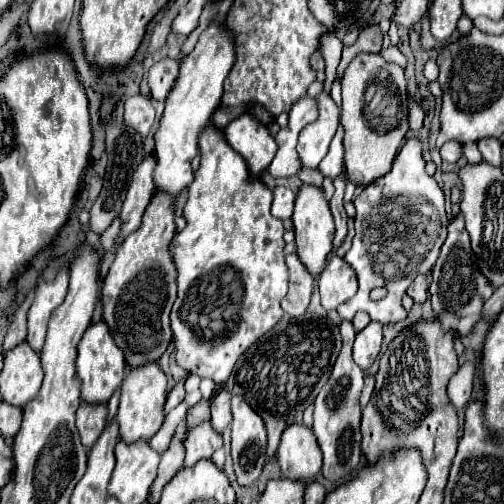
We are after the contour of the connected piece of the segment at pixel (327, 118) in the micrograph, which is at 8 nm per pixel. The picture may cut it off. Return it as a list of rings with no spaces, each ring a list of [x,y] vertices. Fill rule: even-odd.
[[[327,92],[319,94],[319,116],[313,126],[305,126],[299,134],[297,152],[303,168],[317,168],[325,158],[333,134],[339,124],[339,108]]]

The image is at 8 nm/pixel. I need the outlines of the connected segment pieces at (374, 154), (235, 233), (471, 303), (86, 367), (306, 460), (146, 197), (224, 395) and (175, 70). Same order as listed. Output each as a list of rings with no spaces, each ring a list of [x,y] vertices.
[[[357,54],[347,66],[343,80],[343,110],[341,122],[345,126],[345,170],[347,178],[365,188],[377,178],[385,176],[409,132],[407,108],[407,80],[403,68],[389,64],[381,54]]]
[[[209,124],[199,138],[201,166],[189,186],[189,198],[183,210],[187,226],[175,234],[169,244],[177,268],[177,300],[171,310],[171,330],[177,364],[199,378],[213,378],[223,384],[245,350],[269,332],[283,316],[279,302],[287,294],[287,266],[283,254],[283,220],[271,214],[273,192],[259,180],[251,178],[245,160],[235,152],[223,132]]]
[[[461,214],[455,216],[447,228],[449,228],[449,236],[441,248],[435,266],[431,268],[433,274],[431,288],[429,288],[431,304],[435,316],[443,316],[443,328],[455,328],[457,336],[467,336],[471,334],[473,326],[481,320],[483,304],[493,294],[493,290],[475,264],[475,254],[471,250],[471,240],[465,230],[463,216]]]
[[[105,322],[91,324],[79,342],[79,356],[77,356],[77,378],[81,382],[81,400],[89,404],[109,402],[115,390],[121,386],[125,378],[125,360],[123,352],[117,348],[113,336]]]
[[[303,424],[289,426],[281,436],[277,462],[283,478],[301,482],[315,480],[315,476],[321,472],[323,456],[313,430]]]
[[[149,156],[145,158],[135,176],[133,176],[133,182],[129,186],[129,192],[127,192],[127,198],[123,202],[123,208],[121,208],[121,232],[119,232],[119,238],[115,242],[115,248],[131,234],[135,232],[139,226],[141,226],[141,218],[145,214],[145,208],[151,200],[151,196],[155,194],[155,184],[153,184],[153,170],[155,170],[155,158]]]
[[[225,388],[213,398],[211,424],[217,432],[223,432],[231,424],[231,392]]]
[[[163,58],[155,62],[149,70],[149,88],[151,88],[151,98],[153,100],[165,100],[169,90],[173,88],[177,74],[179,74],[179,60],[173,58]]]

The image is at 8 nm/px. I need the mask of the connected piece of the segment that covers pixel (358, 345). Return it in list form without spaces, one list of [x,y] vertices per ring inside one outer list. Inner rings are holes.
[[[369,322],[355,338],[355,346],[353,346],[355,362],[363,368],[369,368],[381,350],[381,342],[383,342],[383,324]]]

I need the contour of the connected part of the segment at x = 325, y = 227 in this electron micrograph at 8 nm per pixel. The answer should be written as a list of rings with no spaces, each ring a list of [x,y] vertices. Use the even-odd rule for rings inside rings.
[[[307,184],[301,186],[297,200],[295,200],[293,228],[295,228],[295,244],[297,244],[299,260],[311,272],[311,276],[319,278],[319,274],[327,266],[329,254],[333,252],[333,236],[335,236],[335,222],[333,222],[331,210],[329,210],[329,202],[325,200],[321,188],[307,186]]]

